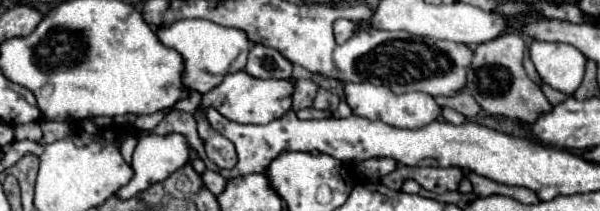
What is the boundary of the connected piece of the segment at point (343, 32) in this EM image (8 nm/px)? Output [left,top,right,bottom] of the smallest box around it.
[333,19,357,44]

